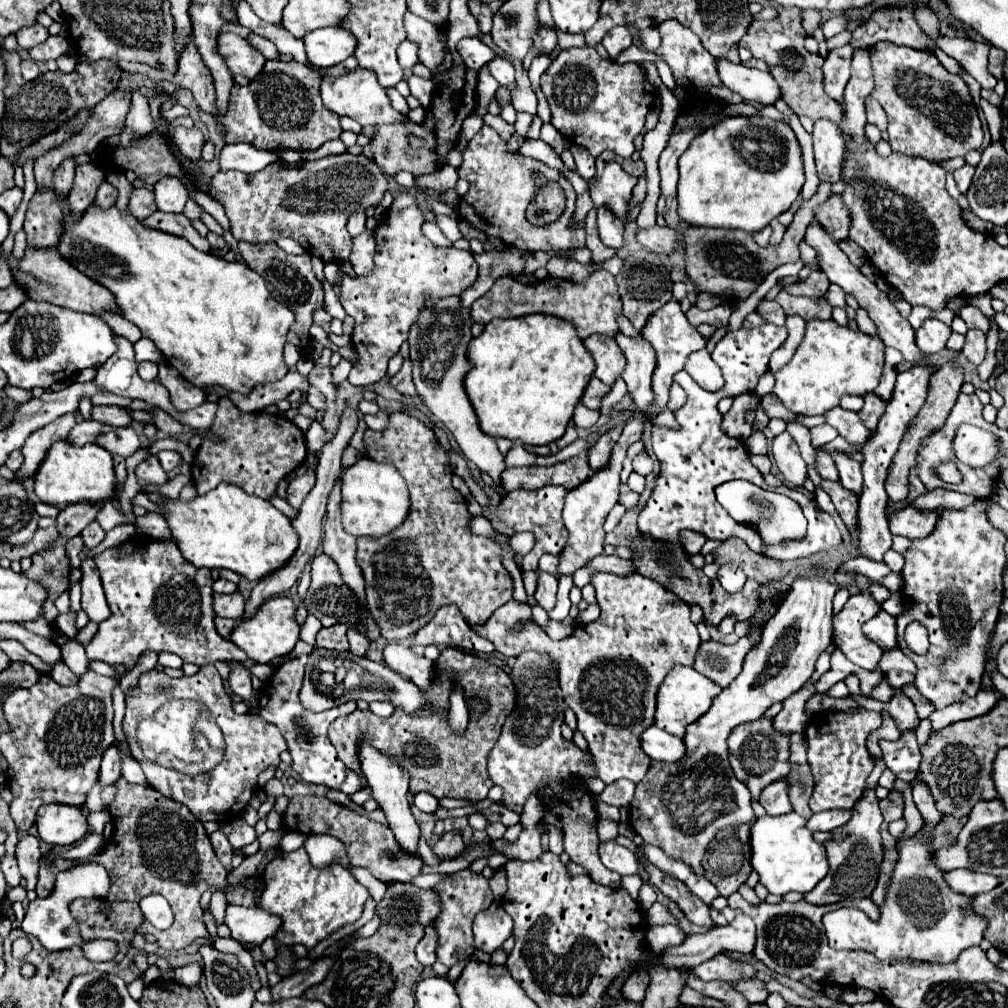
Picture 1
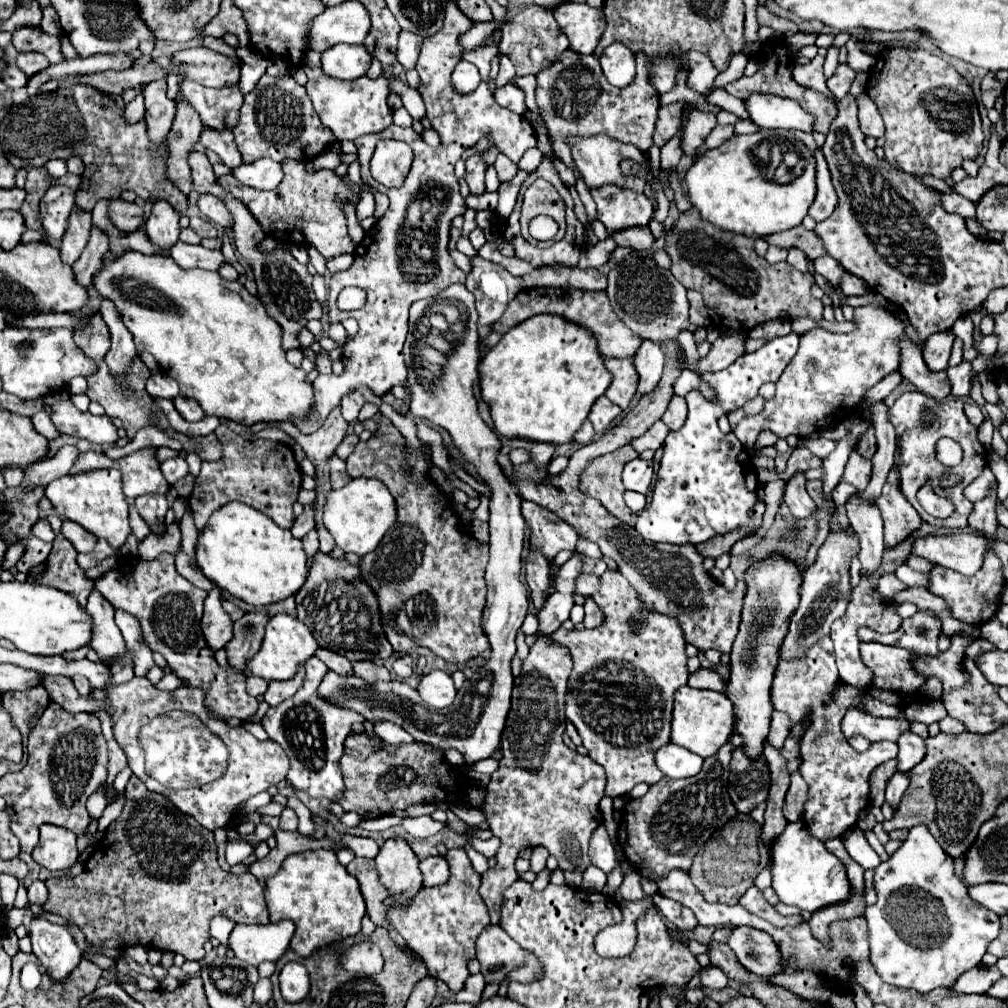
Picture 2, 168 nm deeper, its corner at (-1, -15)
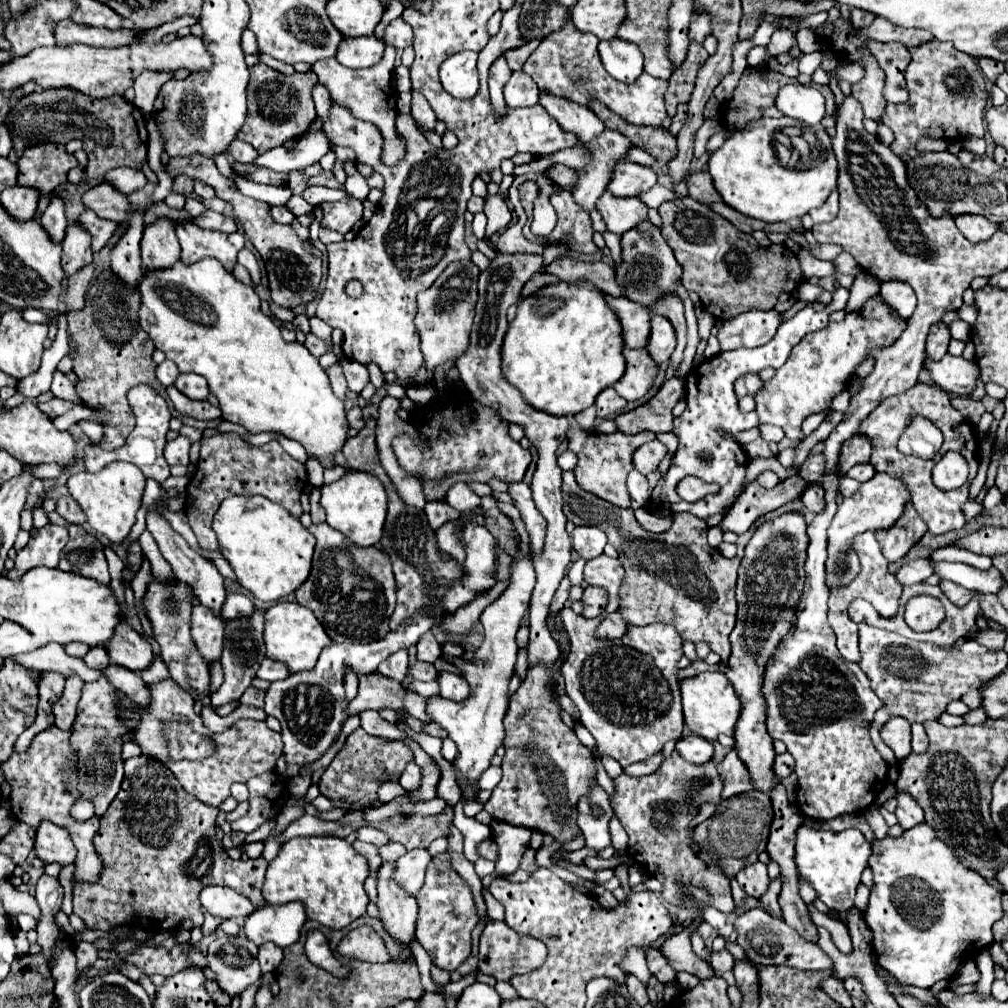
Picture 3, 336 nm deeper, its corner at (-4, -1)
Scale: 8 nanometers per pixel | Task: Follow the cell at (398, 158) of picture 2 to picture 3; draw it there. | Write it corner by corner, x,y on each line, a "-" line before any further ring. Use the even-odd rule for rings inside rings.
387,46
385,54
381,58
379,64
371,66
371,68
363,68
363,70
351,70
341,66
335,58
327,58
327,60
317,60
313,64
313,72
319,76
319,82
329,90
329,96
335,104
347,108
355,118
361,120
369,120
373,122
383,136
383,152
381,152
381,162
385,166
395,166
405,158
405,138
397,132
395,126
395,116
397,116
397,108
395,108
395,88
393,88
393,70
395,70
395,48

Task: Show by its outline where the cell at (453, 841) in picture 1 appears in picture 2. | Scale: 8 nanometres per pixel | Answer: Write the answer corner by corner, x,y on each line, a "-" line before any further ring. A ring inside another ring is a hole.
430,856
420,862
420,872
422,872
422,886
438,886
444,884
450,876
448,872
448,862
442,856

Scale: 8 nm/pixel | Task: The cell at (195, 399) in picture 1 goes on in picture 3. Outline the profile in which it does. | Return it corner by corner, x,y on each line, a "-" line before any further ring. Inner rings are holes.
179,374
175,388
191,400
207,400
207,396
209,396
207,382
199,374

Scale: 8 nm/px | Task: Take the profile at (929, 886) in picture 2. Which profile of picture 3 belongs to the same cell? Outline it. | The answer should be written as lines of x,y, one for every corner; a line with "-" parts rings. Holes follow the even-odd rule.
927,822
905,830
897,838
887,836
875,840
869,866
873,870
875,886
871,888
871,898
863,918
873,932
873,954
877,964
889,970
901,984
931,988
937,980
955,976
959,966
973,958
973,952
987,948
993,942
991,926
1003,918
1001,892
975,870
965,868

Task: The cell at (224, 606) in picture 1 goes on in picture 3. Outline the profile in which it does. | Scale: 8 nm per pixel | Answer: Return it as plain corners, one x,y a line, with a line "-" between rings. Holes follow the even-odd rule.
203,604
193,606
191,622
193,622
193,638
197,638
197,648
201,650
201,656
209,664
221,658
225,622
211,608

